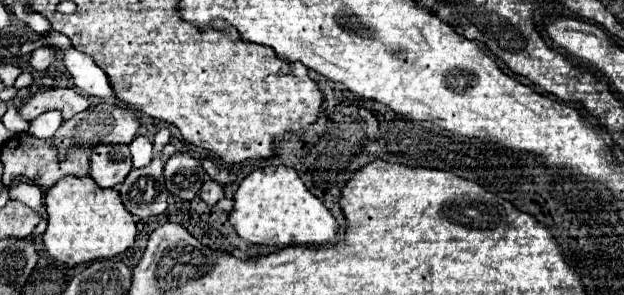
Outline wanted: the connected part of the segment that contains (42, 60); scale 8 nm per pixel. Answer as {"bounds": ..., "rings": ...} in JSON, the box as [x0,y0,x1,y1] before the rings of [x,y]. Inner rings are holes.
{"bounds":[28,46,56,72],"rings":[[[40,46],[40,48],[36,48],[32,54],[30,54],[30,58],[28,58],[28,64],[30,64],[30,68],[32,70],[38,70],[38,72],[44,72],[54,60],[56,60],[56,48],[52,48],[52,46]]]}

